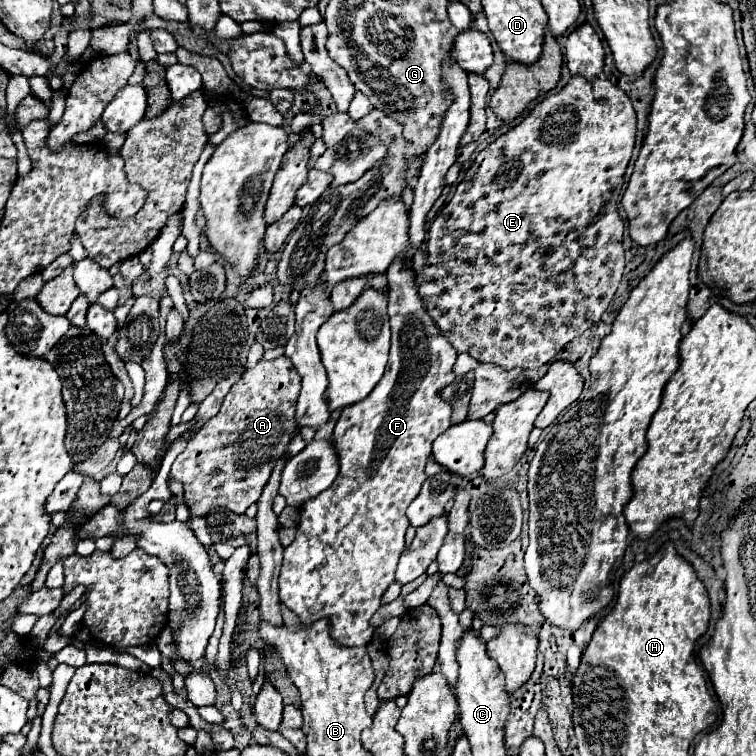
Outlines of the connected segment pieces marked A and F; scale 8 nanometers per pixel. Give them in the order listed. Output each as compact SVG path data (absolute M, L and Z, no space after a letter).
M278 357L272 361L258 361L256 367L246 369L238 383L232 385L224 403L210 421L206 421L188 441L186 449L176 457L172 465L172 479L184 485L186 503L192 515L208 515L214 507L226 507L232 513L244 513L248 505L256 503L264 483L268 483L272 467L286 453L288 443L292 439L296 421L296 399L300 393L300 375L292 367L292 361L286 357Z
M400 257L396 263L392 263L392 267L388 267L386 277L388 315L392 325L392 349L386 373L364 401L342 411L332 435L340 457L340 473L324 493L316 495L300 509L298 533L296 539L284 549L278 585L280 601L290 611L304 619L304 623L328 617L332 621L332 637L348 647L366 645L374 635L370 619L380 609L380 599L394 581L394 571L406 545L404 533L410 525L406 507L420 493L420 487L426 479L424 465L432 451L432 441L452 425L452 407L442 401L440 391L454 381L452 365L458 353L432 323L420 301L414 273L404 269Z

